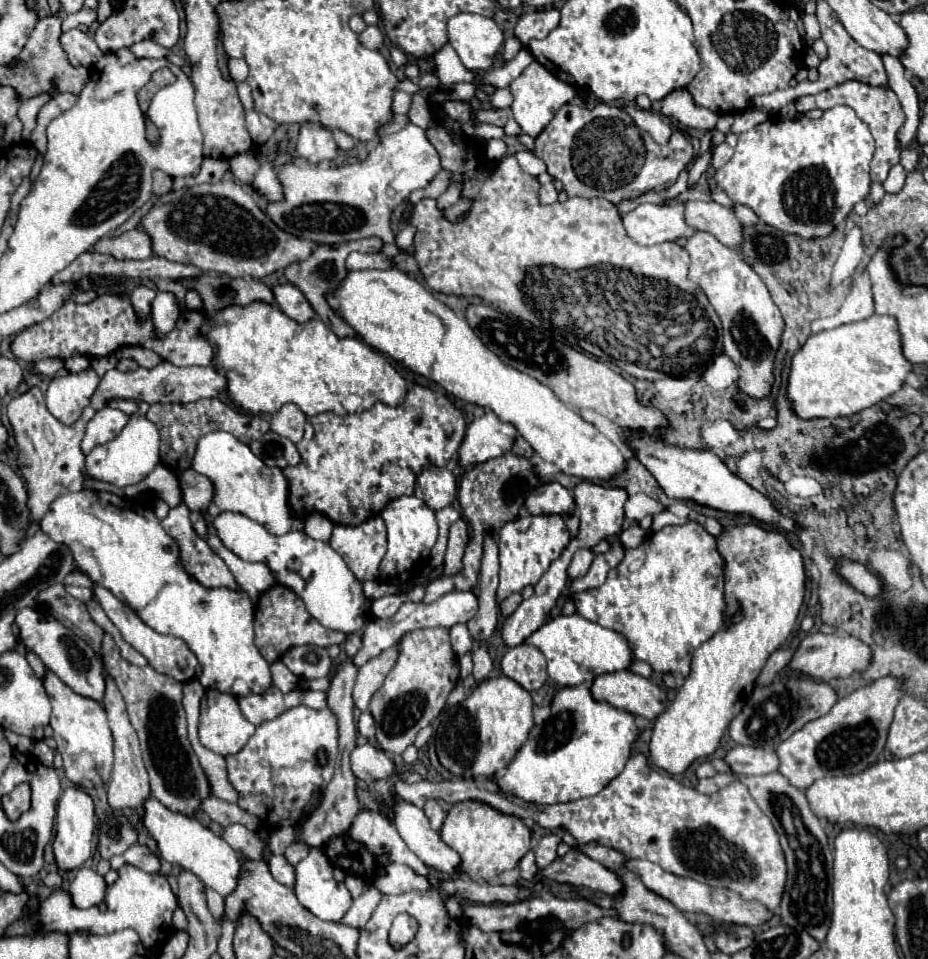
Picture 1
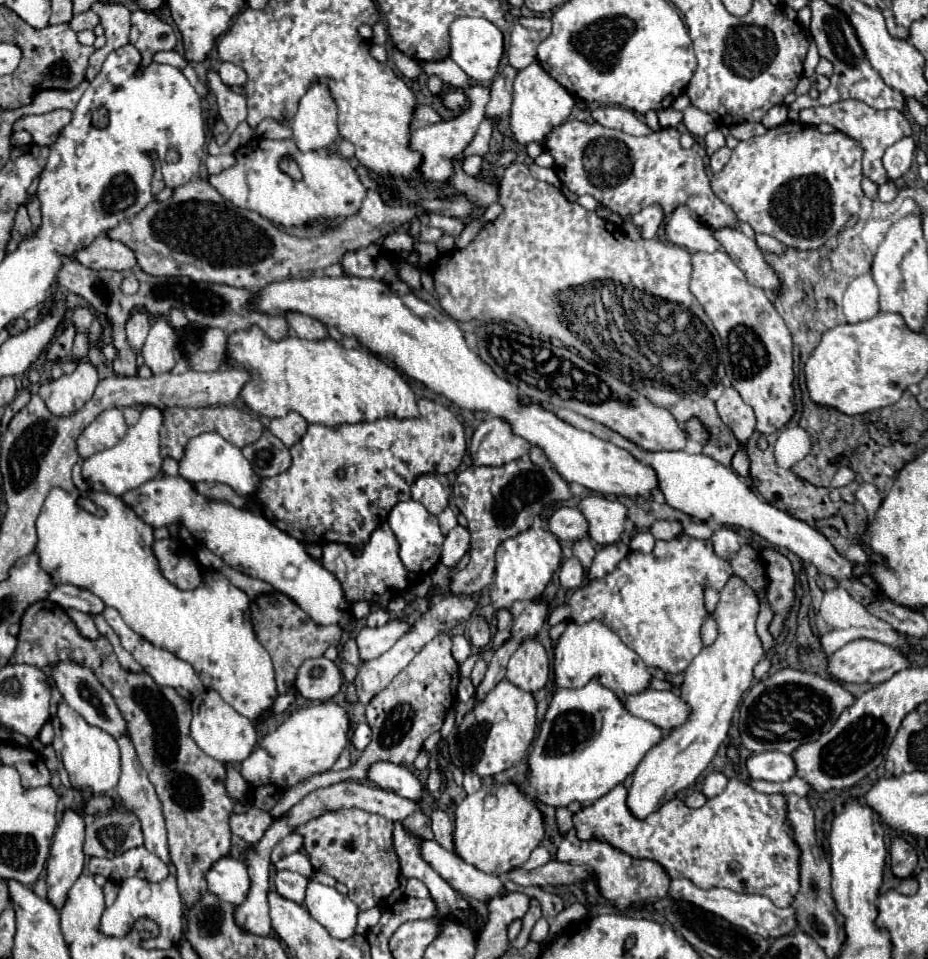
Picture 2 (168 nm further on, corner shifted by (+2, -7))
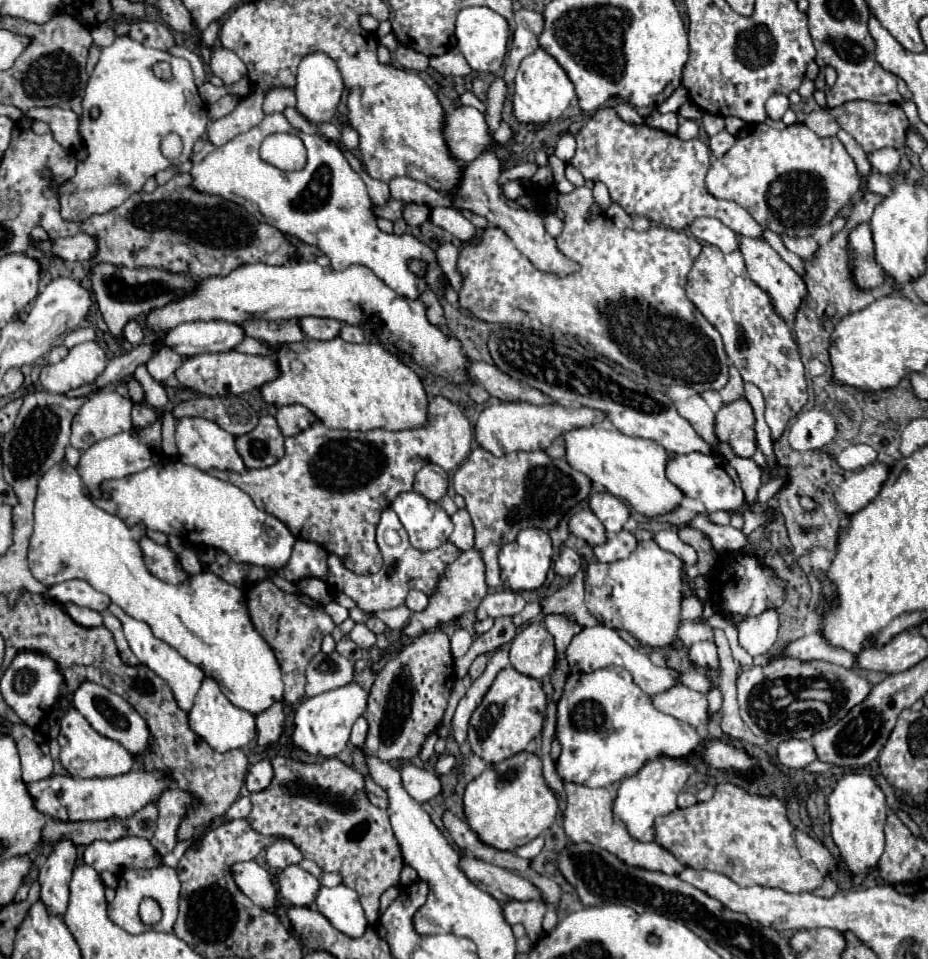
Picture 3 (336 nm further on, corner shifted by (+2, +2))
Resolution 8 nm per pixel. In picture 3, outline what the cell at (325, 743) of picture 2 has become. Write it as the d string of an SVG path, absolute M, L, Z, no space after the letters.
M347 684L329 692L323 692L313 698L305 698L293 718L293 732L291 732L291 744L299 750L305 750L311 756L325 756L333 758L337 756L349 742L349 732L355 720L365 712L367 704L367 692L359 684Z

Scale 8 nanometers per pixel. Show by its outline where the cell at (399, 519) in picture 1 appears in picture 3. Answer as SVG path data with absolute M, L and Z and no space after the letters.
M417 492L399 494L391 508L405 526L411 546L419 552L439 548L453 532L451 518L445 514L445 510Z

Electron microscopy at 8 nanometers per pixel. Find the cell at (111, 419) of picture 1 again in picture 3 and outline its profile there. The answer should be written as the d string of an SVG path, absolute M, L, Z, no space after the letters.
M103 388L89 396L81 406L71 426L71 446L85 450L97 440L115 436L131 426L131 406L129 398L119 396L111 388Z

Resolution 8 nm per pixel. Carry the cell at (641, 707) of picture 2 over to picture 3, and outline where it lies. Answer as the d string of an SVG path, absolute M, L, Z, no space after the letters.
M673 686L661 694L651 696L653 706L669 716L691 726L705 726L709 722L705 694L689 690L687 686Z

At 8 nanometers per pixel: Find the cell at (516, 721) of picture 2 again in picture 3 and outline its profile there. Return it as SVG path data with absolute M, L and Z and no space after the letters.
M503 668L489 692L475 708L469 722L469 740L473 740L473 754L483 758L487 764L497 764L525 750L525 746L541 732L543 716L547 708L547 696L539 680L521 676L515 668Z

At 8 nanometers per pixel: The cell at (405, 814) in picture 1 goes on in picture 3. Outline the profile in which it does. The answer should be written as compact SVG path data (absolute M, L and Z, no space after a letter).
M469 856L459 858L459 868L473 884L481 886L483 892L491 894L499 902L531 900L531 898L541 900L541 892L531 882L527 882L523 876L509 872L505 868L497 868L489 862L469 858Z

